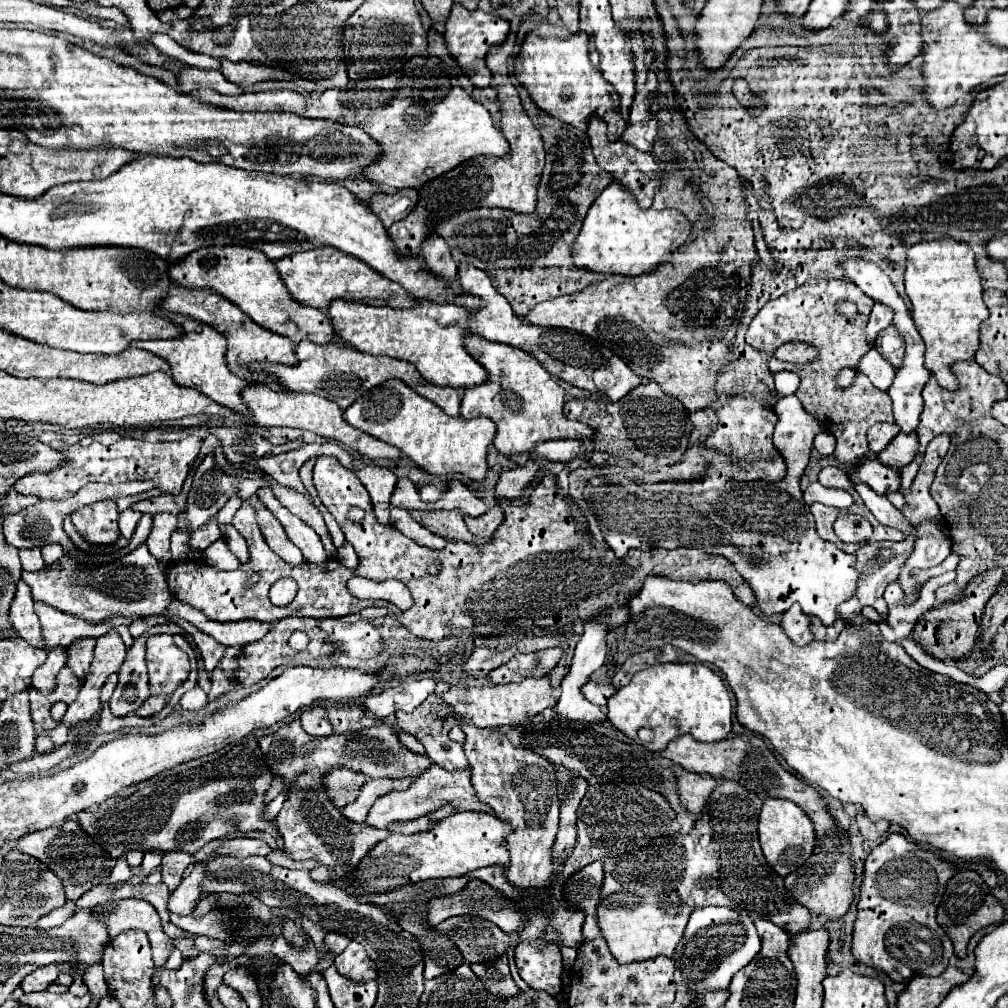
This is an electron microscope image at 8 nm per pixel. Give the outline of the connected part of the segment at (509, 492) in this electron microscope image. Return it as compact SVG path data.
M529 459L525 465L521 467L513 467L513 469L507 469L501 473L499 481L497 481L497 487L495 487L495 493L499 497L505 497L505 499L515 499L521 495L521 491L527 487L527 483L531 481L531 477L539 471L539 465L541 461L539 459Z

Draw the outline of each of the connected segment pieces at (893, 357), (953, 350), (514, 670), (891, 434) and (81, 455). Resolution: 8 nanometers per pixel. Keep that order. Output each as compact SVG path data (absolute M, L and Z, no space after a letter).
M893 325L879 333L875 349L893 365L895 371L901 367L901 361L905 355L905 343L901 341L901 337L897 335L897 329Z
M953 239L923 241L907 253L905 291L913 303L913 321L927 345L925 365L935 375L937 383L949 391L959 389L951 365L957 361L975 359L979 345L979 325L987 317L987 307L981 299L981 277L975 267L975 257L969 245Z
M543 651L527 653L527 655L515 655L509 663L497 667L489 673L489 681L499 683L521 683L523 679L531 677L531 667L543 667Z
M877 423L867 431L867 441L869 441L869 451L881 453L897 435L901 429L897 429L895 423Z
M187 435L181 441L175 443L149 443L149 441L135 441L135 439L121 439L111 447L105 447L101 443L91 443L89 447L77 443L73 447L63 449L63 455L67 457L67 465L55 469L53 473L43 475L29 475L21 477L13 487L21 495L35 495L39 499L67 499L73 497L81 487L87 483L99 481L99 483L123 483L123 481L135 481L135 479L151 479L159 485L159 489L167 493L179 493L183 487L183 481L197 459L201 449L201 439L195 435Z

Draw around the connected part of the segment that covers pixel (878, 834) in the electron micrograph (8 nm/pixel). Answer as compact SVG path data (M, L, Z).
M865 813L857 815L857 825L859 825L861 835L867 837L867 839L881 839L887 833L887 829L889 829L889 821L873 823Z

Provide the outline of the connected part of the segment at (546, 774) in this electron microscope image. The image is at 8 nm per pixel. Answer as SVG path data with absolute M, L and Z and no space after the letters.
M461 723L461 731L467 735L463 749L473 771L471 779L479 799L491 805L499 819L513 825L513 833L507 839L511 851L509 883L533 891L547 889L553 875L551 845L559 829L559 797L553 765L539 753L515 749L507 735L497 729L477 729L475 725Z

